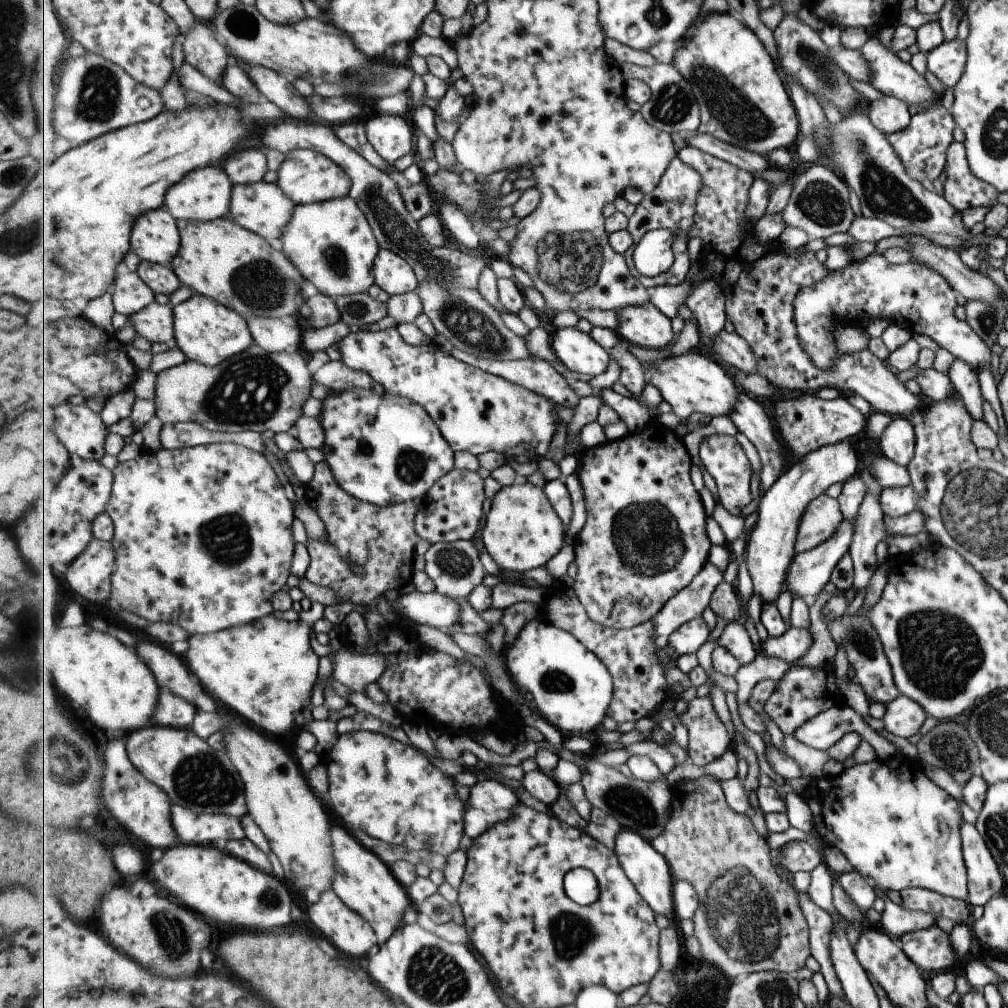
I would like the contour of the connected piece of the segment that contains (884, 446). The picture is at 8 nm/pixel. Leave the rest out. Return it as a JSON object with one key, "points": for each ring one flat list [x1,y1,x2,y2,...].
{"points":[[892,417,879,436,879,453,906,467,914,453,913,425,903,417]]}

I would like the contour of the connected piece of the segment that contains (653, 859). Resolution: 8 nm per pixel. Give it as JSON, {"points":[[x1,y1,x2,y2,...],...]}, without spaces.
{"points":[[621,829,618,831,615,842,615,852,620,857,620,862,628,874,629,880,639,889,641,896,645,897,647,904,653,908,656,914,662,914,674,919,676,912,676,901,673,896,674,884,671,882,672,868,669,868,668,859,664,854,659,854,651,841,645,840,644,836,631,829]]}

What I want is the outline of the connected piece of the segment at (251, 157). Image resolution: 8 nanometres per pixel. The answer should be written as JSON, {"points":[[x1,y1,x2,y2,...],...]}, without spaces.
{"points":[[262,148,233,152,221,166,228,172,235,186,257,184,270,171,265,150]]}

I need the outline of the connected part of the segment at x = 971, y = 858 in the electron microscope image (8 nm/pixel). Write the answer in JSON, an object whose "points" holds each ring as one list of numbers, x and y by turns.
{"points":[[963,821,959,834,966,870,966,901,970,907,983,906,993,896,1004,893,1005,882,975,825]]}

